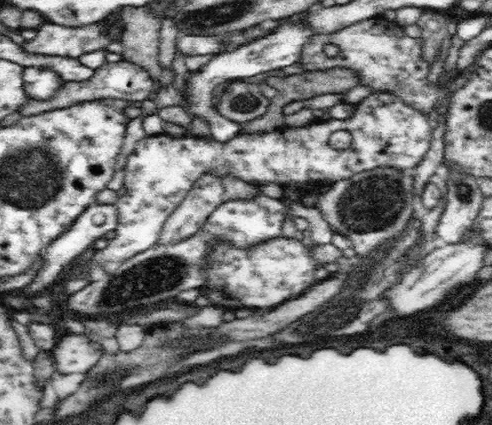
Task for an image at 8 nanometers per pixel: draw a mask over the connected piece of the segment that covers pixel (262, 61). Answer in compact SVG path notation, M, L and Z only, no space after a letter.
M284 22L280 24L271 34L264 36L263 38L254 40L248 45L238 47L238 49L226 51L220 51L218 55L215 55L214 59L209 62L205 67L198 69L197 72L188 72L185 79L185 86L183 91L180 91L184 105L178 105L180 108L184 108L186 113L190 115L195 121L206 120L208 126L210 126L210 134L213 139L218 141L228 141L232 137L241 133L240 125L236 125L235 122L230 121L227 117L224 117L216 108L216 102L214 100L215 94L220 84L226 84L232 80L245 80L248 77L254 77L254 75L265 75L271 70L278 70L280 67L288 67L298 62L300 53L302 51L302 43L308 41L308 37L314 35L314 32L310 28L304 28L302 24L292 24L292 22Z

